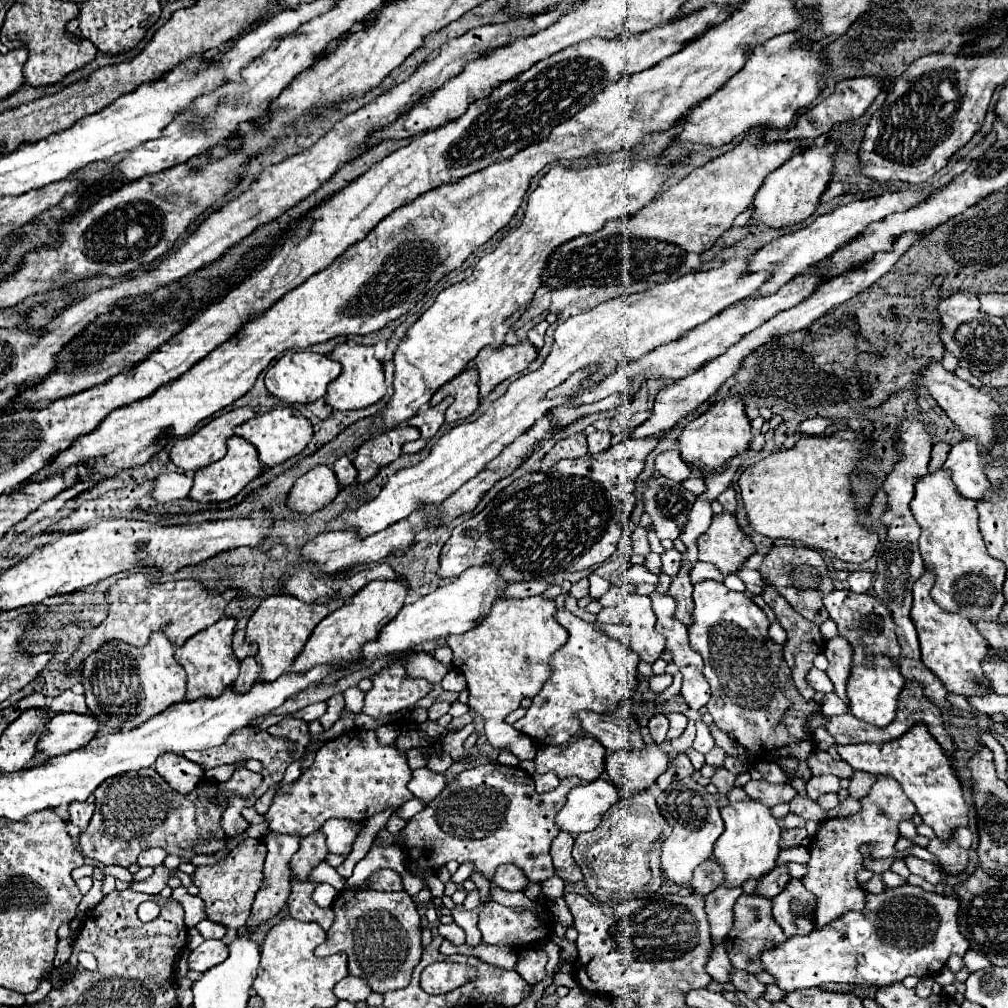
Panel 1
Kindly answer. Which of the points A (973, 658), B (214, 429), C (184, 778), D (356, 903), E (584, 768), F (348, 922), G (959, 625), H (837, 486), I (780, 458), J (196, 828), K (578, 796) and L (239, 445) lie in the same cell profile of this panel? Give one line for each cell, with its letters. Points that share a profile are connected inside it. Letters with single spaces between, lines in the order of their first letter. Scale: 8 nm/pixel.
A G
B
C
D F
E
H I
J
K
L

